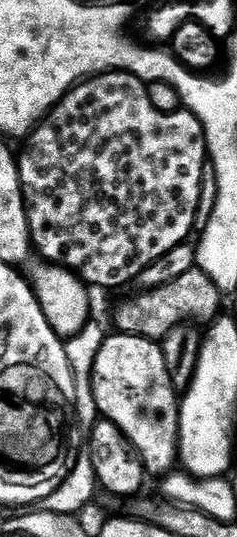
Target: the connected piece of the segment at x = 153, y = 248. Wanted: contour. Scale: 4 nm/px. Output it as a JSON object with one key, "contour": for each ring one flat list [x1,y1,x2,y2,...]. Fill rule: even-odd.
{"contour":[[110,70,106,74,98,74,90,78,84,79,78,85,73,86,43,118,40,119,38,125,31,131,30,137,27,139,28,147,24,150,24,155,21,153,18,158,20,168,20,181,25,189,24,200,28,208,28,230,32,233,32,245,37,255,41,254,41,259,47,260,49,263,63,266,64,269,72,271,83,280,89,287,93,286,125,286,127,287,137,274,146,269,147,266,154,264,160,257,166,256,176,246,187,243,189,241,188,233,196,226,196,213,200,210,200,197,204,194,204,170,206,174,206,159,208,150,205,146,204,126,199,118,187,108,181,108,174,112,158,112,158,108,154,108,154,104,148,95,148,87,144,81,138,76,128,74,125,70]]}

